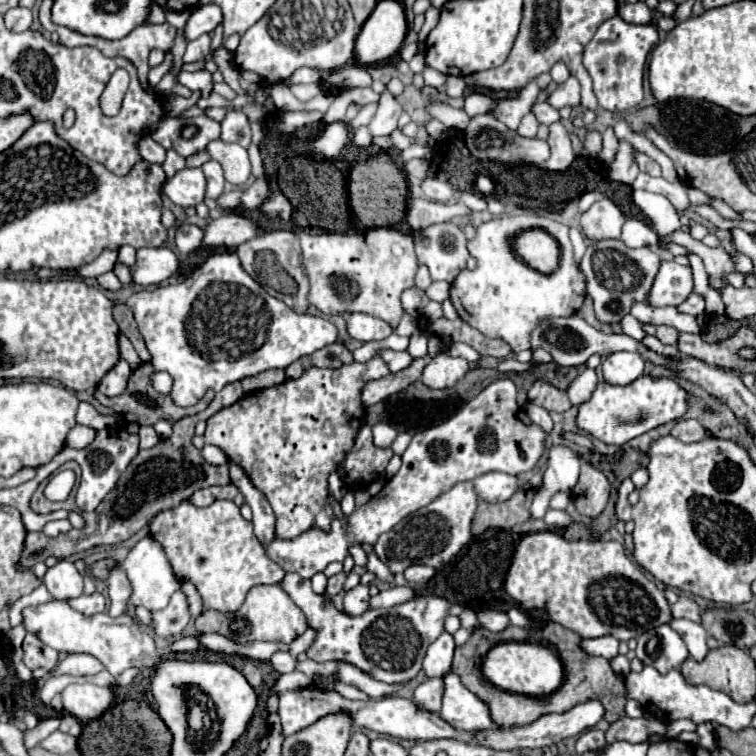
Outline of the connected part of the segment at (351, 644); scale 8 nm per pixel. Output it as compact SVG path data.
M284 574L280 586L306 614L308 626L316 632L312 646L306 650L310 660L350 662L368 672L374 680L386 684L408 682L420 672L426 648L444 632L444 618L450 608L450 602L444 598L418 596L392 608L372 608L362 616L350 616L340 612L326 594L316 594L310 588L310 580L300 578L298 574Z

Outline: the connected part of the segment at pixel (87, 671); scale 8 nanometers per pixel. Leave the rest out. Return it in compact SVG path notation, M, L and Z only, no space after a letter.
M68 654L56 668L56 674L68 674L74 678L84 678L84 676L94 676L102 672L104 666L90 654Z

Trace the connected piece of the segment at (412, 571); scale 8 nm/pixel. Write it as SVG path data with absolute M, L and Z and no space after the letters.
M414 564L414 566L408 566L406 570L404 570L404 578L408 580L408 582L414 582L414 584L424 584L424 582L428 582L432 576L434 576L434 568L430 568L430 566L424 566L424 564Z

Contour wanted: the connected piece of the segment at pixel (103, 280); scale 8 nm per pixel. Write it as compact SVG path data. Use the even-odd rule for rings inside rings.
M114 272L102 274L102 276L98 278L98 284L100 284L104 290L120 290L120 288L122 288L122 284L120 284L120 280L116 278Z

